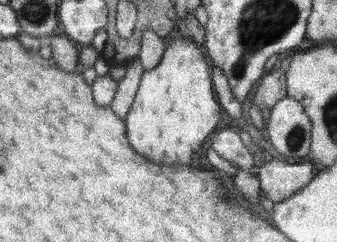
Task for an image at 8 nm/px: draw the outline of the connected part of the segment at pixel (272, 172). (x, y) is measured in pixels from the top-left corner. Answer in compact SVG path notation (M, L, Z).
M274 158L259 165L255 173L266 199L277 203L306 186L316 173L316 166L310 162L289 164Z

